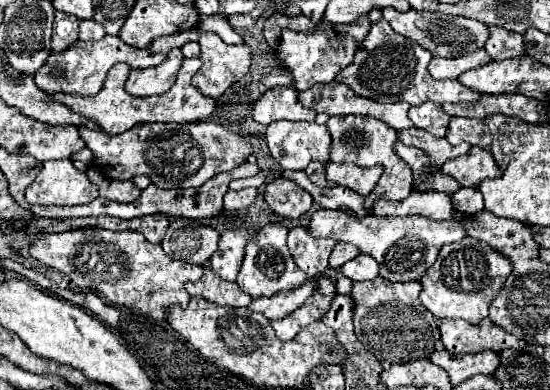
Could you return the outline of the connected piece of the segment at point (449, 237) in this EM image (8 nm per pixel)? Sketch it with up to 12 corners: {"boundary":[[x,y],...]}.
{"boundary":[[319,208],[311,236],[355,244],[391,282],[421,280],[455,220]]}

